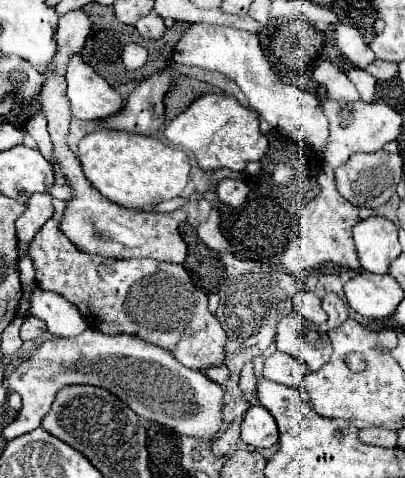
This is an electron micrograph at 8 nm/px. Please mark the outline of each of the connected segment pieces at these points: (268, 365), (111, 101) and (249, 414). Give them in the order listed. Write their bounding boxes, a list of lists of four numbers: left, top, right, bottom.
[[263,352,307,388],[65,52,123,120],[241,404,279,450]]

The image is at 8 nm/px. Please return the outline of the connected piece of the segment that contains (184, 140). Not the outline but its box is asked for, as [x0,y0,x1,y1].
[165,94,267,172]

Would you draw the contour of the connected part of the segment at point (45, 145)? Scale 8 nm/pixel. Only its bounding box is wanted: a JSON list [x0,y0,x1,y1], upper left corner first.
[25,114,53,160]

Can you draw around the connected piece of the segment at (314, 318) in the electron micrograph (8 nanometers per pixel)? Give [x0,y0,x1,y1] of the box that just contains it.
[293,290,327,324]

